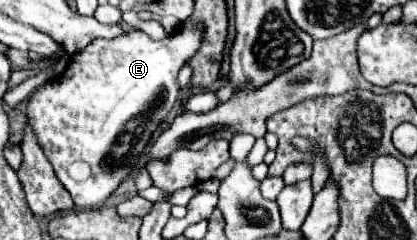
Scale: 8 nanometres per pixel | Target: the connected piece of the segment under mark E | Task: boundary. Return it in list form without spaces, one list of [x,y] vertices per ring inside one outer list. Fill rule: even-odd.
[[[186,19],[178,33],[166,35],[160,41],[152,41],[142,31],[128,31],[116,39],[94,39],[84,51],[76,53],[66,71],[38,87],[26,105],[26,117],[34,135],[54,167],[56,177],[72,195],[78,207],[100,207],[112,191],[130,175],[138,155],[148,145],[156,127],[166,119],[174,107],[180,87],[178,71],[194,57],[202,43],[204,27],[194,19]],[[132,121],[138,121],[136,129],[128,129]]]

